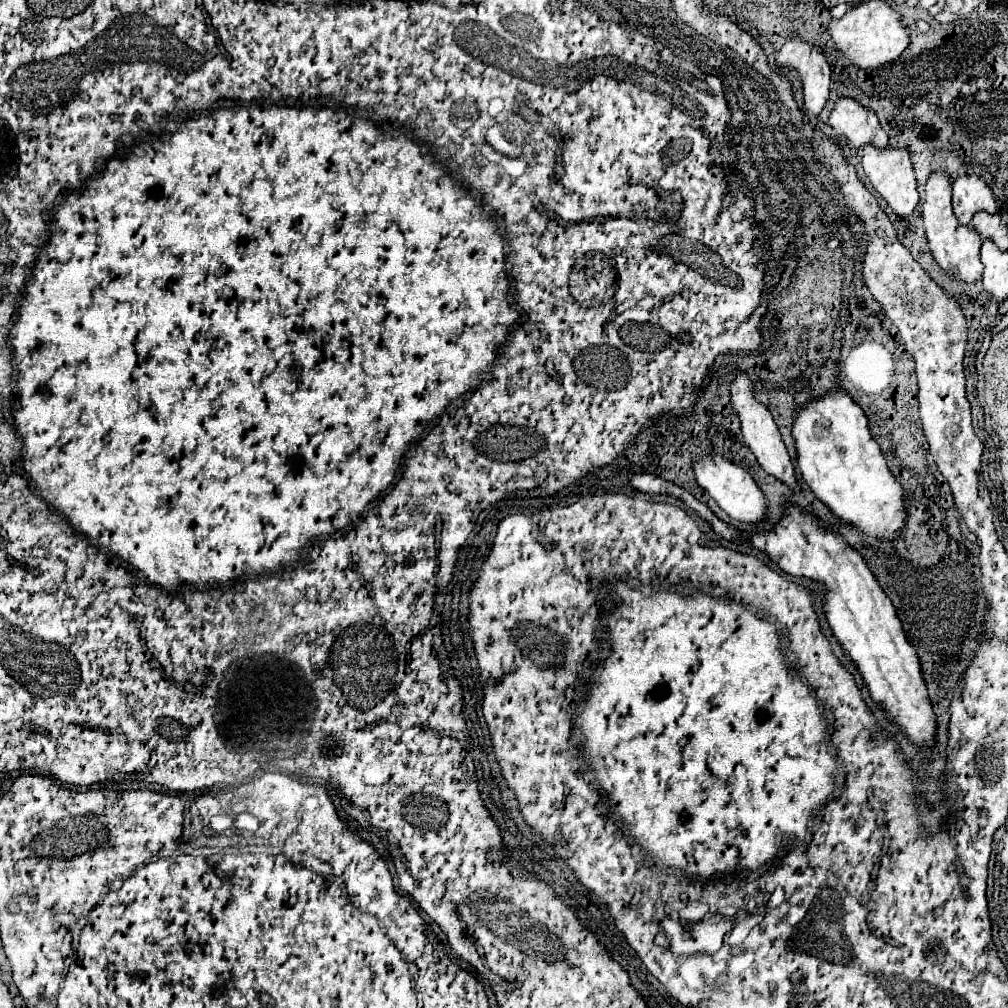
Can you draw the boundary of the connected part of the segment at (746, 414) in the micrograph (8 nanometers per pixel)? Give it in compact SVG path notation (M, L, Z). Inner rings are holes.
M742 370L736 372L736 378L732 380L732 386L730 386L730 404L734 408L734 412L738 414L740 418L740 424L742 424L742 436L744 436L744 442L750 446L750 450L754 452L754 456L758 458L760 466L772 474L774 478L778 478L780 482L784 482L786 486L790 488L796 488L800 490L800 486L796 484L796 476L794 476L794 466L790 462L790 456L788 456L788 450L780 438L780 432L772 420L772 414L770 410L760 404L754 396L754 382L750 380L750 376Z

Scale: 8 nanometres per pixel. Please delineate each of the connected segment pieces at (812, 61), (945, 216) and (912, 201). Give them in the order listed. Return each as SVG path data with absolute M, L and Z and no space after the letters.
M798 38L788 40L776 54L776 64L782 70L794 70L802 80L804 114L820 116L830 98L830 66L820 48L814 48Z
M934 172L928 182L926 182L926 200L922 204L922 218L926 226L926 238L930 252L936 260L936 264L952 278L958 278L962 282L976 282L982 276L982 262L980 262L980 236L972 230L972 226L962 226L958 224L952 204L950 204L950 192L952 192L952 182L944 172Z
M866 146L862 150L862 166L870 184L888 202L888 206L900 218L910 218L918 206L918 190L916 190L916 176L912 170L908 150L894 150L890 146L886 150L876 150L874 146Z

